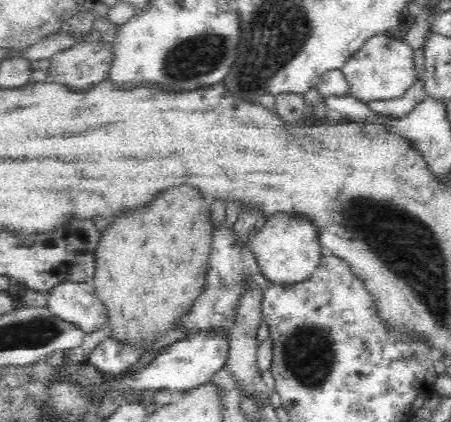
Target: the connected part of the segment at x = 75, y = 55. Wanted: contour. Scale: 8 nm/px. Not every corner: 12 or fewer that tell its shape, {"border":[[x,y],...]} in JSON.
{"border":[[76,43],[49,58],[47,82],[86,92],[106,81],[110,45]]}

